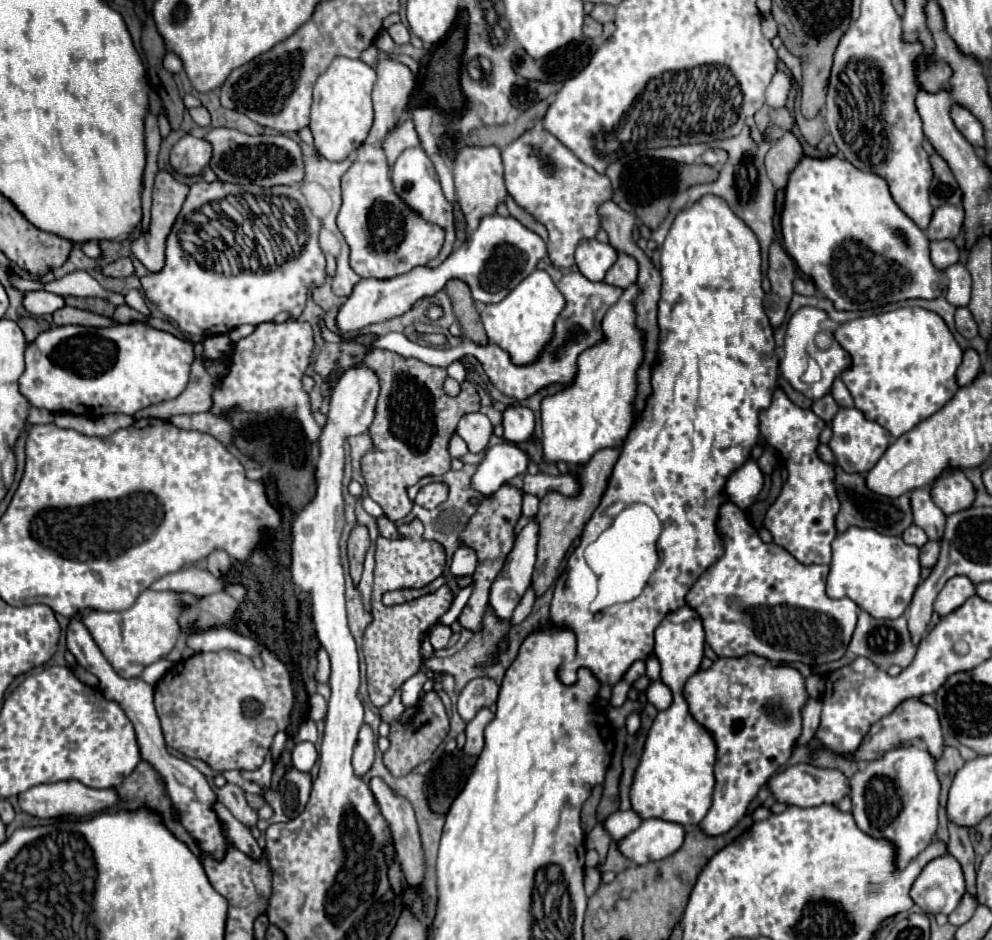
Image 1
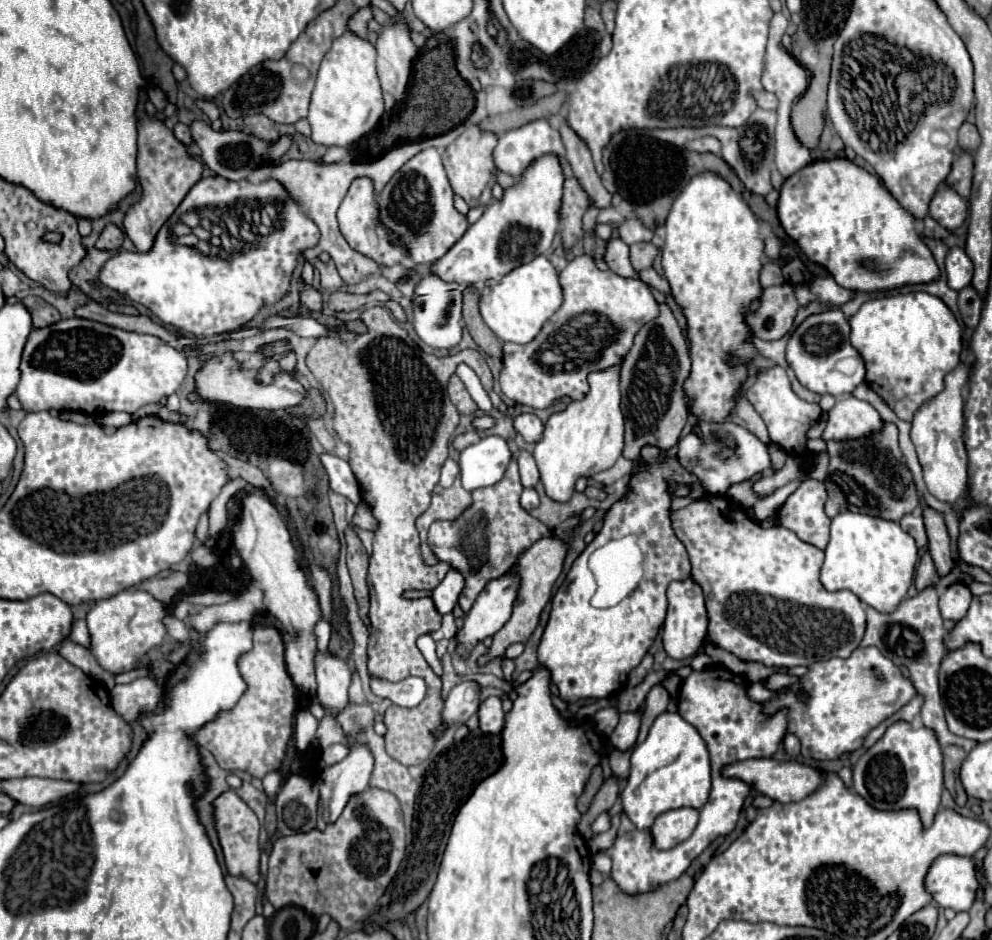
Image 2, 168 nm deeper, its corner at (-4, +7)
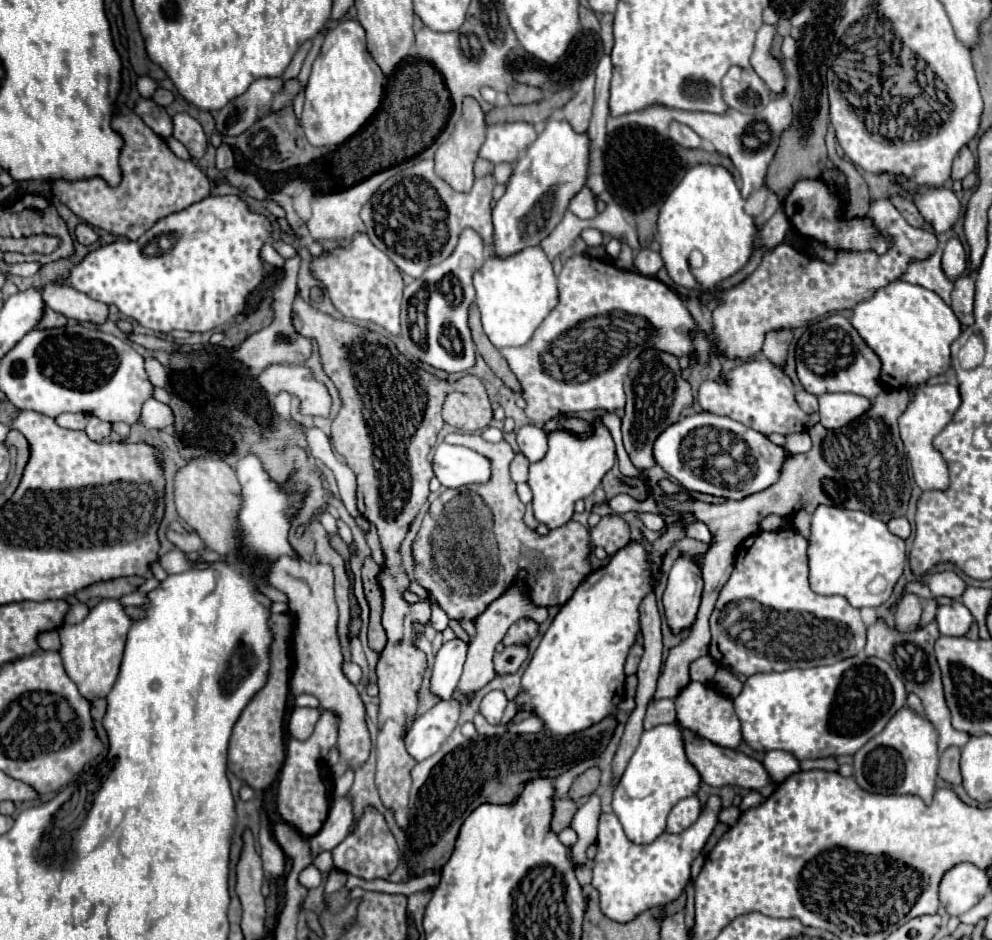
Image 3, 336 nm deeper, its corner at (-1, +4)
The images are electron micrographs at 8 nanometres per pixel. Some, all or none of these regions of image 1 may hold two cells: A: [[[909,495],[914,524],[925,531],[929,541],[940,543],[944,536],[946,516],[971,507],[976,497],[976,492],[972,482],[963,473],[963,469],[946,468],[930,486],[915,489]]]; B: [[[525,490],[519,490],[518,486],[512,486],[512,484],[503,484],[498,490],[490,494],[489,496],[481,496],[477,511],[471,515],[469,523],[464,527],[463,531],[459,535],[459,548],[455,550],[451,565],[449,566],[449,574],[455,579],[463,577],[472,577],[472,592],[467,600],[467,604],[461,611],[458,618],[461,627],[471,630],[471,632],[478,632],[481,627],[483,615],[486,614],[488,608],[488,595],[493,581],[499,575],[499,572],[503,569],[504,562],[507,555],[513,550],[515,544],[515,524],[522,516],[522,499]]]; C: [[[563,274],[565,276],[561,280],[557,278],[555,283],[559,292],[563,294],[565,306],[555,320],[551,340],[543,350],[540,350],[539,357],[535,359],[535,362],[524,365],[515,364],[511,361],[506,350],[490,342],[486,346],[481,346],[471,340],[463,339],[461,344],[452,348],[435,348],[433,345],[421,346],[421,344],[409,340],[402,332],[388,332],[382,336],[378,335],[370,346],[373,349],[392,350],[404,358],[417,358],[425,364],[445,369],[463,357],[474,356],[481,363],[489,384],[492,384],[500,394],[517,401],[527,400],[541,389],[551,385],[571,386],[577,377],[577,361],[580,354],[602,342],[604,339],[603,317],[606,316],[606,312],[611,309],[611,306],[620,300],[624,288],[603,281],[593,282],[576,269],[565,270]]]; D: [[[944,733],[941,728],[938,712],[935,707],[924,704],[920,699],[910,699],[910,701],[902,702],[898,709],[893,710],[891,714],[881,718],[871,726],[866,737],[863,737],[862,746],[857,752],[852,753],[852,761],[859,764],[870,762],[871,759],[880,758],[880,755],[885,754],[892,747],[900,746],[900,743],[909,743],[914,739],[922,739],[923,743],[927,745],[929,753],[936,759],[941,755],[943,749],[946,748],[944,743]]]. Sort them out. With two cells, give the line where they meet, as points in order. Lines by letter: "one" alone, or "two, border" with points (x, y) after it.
A: two, border (929, 486), (931, 500), (946, 515)
B: two, border (461, 545), (466, 545), (474, 551), (476, 566), (471, 574), (472, 576)
C: one
D: one

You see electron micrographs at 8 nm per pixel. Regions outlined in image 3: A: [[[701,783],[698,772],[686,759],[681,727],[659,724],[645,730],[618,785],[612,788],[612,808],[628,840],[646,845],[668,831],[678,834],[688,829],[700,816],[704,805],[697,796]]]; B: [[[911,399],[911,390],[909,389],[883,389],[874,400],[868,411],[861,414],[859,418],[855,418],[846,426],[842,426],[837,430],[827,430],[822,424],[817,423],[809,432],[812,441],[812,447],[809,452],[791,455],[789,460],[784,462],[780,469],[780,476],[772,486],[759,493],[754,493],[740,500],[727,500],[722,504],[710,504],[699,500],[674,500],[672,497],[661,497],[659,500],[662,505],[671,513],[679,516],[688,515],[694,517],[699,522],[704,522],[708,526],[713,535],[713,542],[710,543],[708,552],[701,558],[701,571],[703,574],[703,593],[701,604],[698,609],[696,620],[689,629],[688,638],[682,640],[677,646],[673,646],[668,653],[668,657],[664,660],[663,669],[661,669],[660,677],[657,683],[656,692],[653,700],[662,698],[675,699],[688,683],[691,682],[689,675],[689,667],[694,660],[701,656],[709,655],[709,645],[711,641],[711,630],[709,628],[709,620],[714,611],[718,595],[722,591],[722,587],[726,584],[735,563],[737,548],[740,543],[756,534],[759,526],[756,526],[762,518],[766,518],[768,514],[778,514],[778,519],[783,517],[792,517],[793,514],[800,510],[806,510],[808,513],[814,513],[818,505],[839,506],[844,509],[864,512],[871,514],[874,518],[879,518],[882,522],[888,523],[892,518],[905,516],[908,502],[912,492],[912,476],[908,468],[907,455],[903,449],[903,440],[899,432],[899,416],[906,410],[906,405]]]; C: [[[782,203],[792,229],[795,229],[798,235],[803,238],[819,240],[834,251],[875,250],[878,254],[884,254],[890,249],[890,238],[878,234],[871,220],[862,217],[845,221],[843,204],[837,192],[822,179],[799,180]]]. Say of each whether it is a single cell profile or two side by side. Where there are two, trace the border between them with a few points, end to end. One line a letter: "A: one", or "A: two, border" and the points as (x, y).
A: two, border (696, 795), (693, 794), (682, 798), (669, 811), (664, 827), (665, 830)
B: one
C: one

